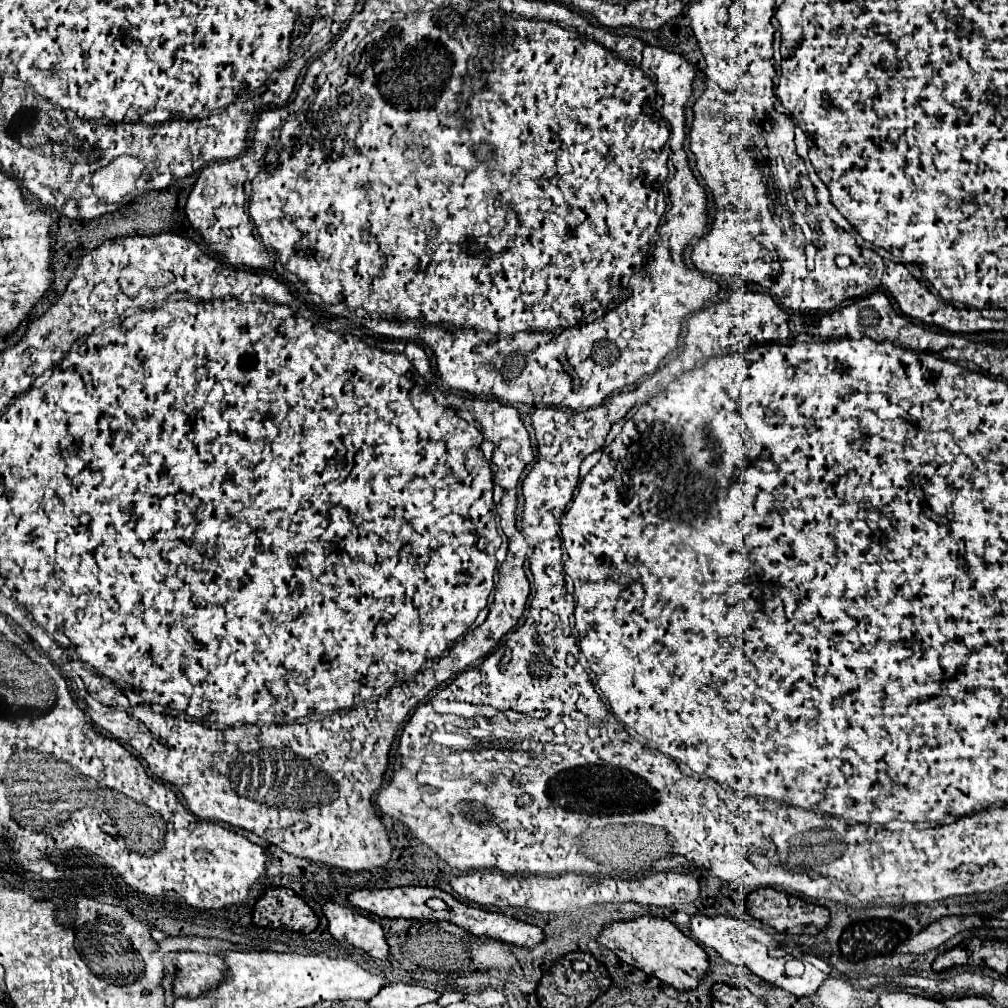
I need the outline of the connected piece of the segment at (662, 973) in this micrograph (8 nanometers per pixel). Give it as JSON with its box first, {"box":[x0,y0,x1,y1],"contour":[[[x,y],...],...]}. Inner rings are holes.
{"box":[598,916,710,992],"contour":[[[642,916],[632,922],[614,922],[598,936],[598,942],[610,948],[626,964],[656,976],[680,992],[696,990],[700,980],[710,972],[710,960],[702,946],[684,936],[672,922],[662,918]]]}

